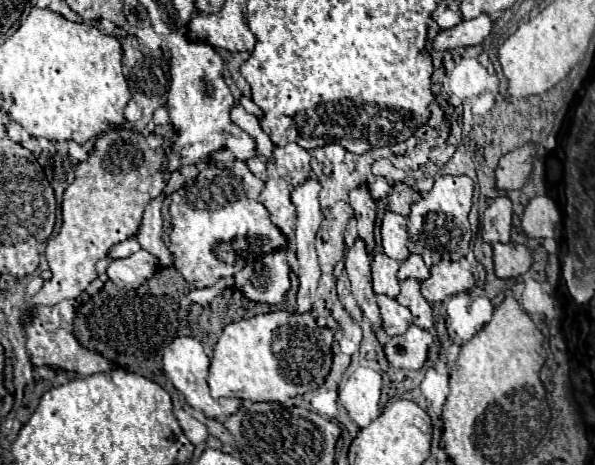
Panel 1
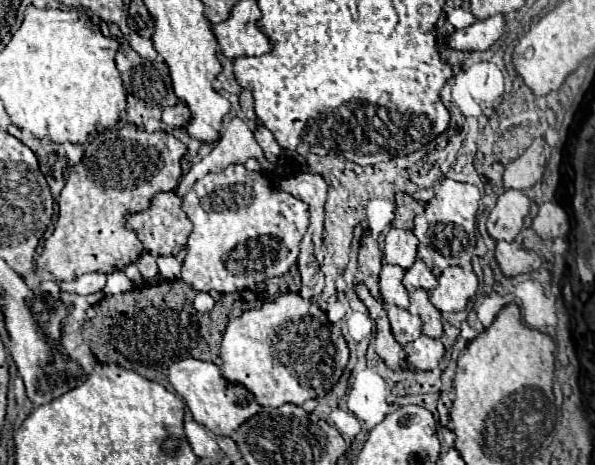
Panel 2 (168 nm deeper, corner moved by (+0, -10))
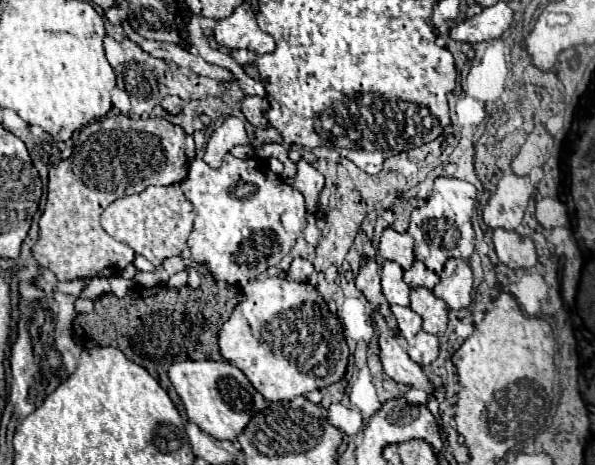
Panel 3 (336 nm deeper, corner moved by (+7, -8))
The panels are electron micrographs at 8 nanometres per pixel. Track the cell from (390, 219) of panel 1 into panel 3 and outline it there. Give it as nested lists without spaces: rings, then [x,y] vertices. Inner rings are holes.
[[[389,227],[381,235],[379,255],[383,259],[399,263],[403,269],[409,269],[411,263],[415,261],[415,257],[413,257],[413,239],[407,233],[397,233]]]

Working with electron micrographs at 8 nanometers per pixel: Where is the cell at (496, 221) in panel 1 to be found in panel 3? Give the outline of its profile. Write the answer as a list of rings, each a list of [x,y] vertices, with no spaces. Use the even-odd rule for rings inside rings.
[[[513,173],[505,175],[483,207],[485,225],[491,229],[513,231],[523,221],[531,193],[533,185],[529,183],[529,177],[517,177]]]

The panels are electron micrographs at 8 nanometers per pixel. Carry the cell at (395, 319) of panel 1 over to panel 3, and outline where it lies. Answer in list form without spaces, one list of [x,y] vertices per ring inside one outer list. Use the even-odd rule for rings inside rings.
[[[391,305],[391,311],[397,319],[397,327],[399,327],[399,337],[403,339],[411,339],[413,335],[417,335],[421,331],[421,317],[411,309],[411,307],[399,307],[399,305]]]

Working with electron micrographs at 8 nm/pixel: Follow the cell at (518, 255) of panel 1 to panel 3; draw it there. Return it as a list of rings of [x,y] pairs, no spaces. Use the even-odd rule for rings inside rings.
[[[495,229],[493,243],[495,243],[499,261],[511,269],[527,269],[537,263],[537,253],[535,253],[533,241],[517,235],[515,231]]]

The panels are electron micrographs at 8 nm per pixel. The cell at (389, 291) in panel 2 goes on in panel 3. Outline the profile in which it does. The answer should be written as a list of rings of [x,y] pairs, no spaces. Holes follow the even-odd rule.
[[[385,261],[381,265],[381,287],[391,305],[409,305],[411,287],[403,281],[403,269],[395,261]]]

